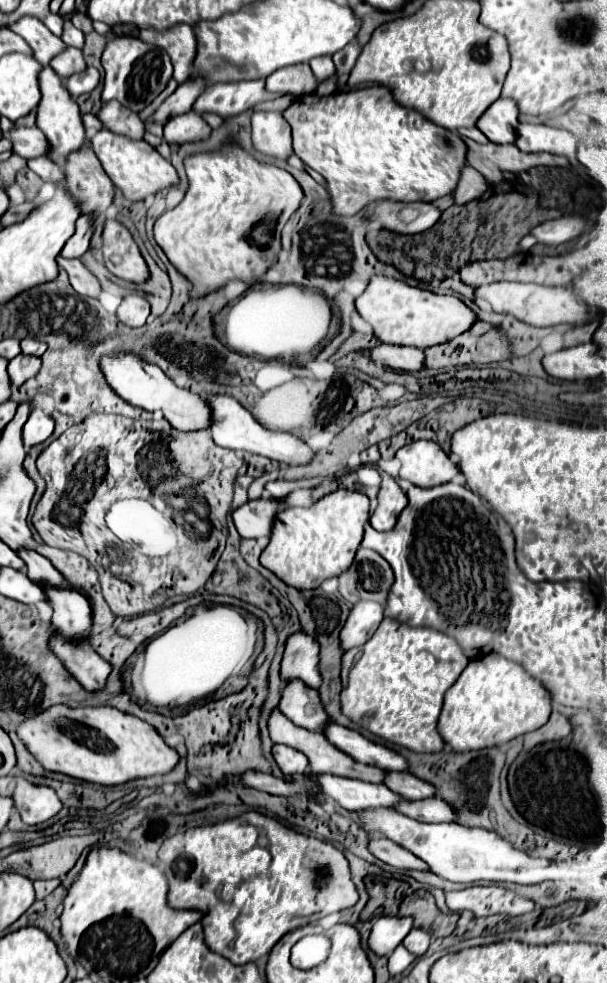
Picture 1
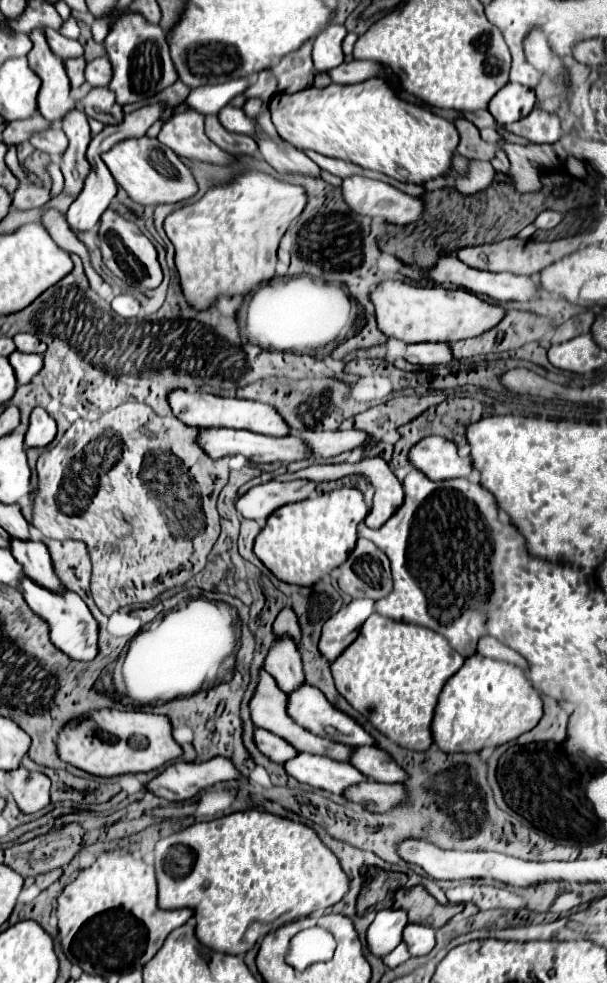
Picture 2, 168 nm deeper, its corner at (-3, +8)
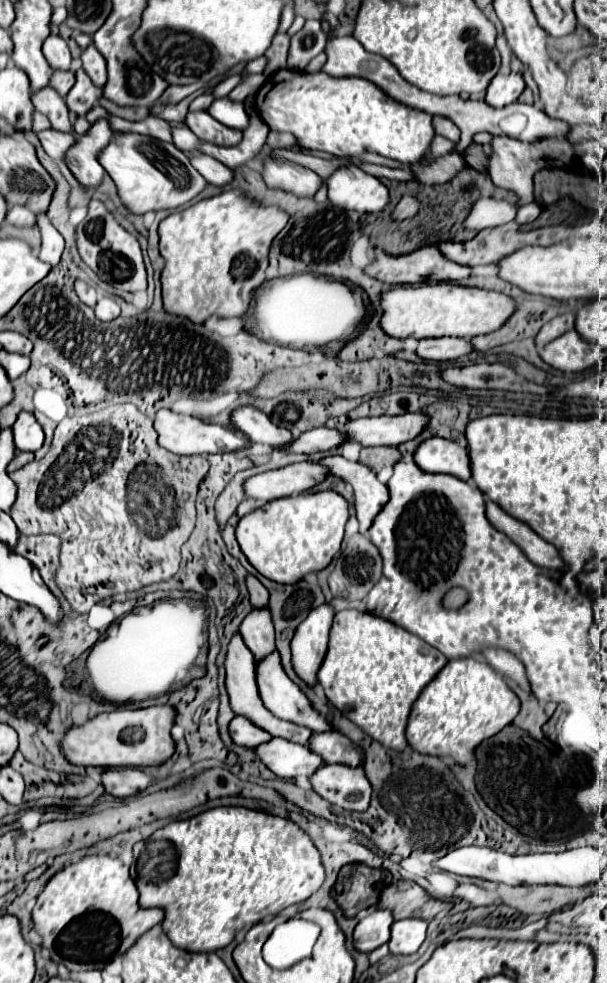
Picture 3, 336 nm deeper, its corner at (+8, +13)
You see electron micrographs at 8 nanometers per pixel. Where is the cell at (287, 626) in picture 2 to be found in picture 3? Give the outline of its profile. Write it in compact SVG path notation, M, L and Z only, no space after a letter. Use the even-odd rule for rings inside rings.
M247 576L247 588L251 594L253 608L267 608L269 606L269 590L255 576Z

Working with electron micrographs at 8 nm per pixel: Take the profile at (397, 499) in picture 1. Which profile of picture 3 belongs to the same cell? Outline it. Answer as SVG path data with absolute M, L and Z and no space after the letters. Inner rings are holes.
M327 456L327 458L321 458L321 464L331 474L343 478L353 486L357 520L361 524L361 534L365 534L373 524L375 516L383 510L383 506L389 500L387 486L381 484L375 472L361 462L349 462L343 456Z

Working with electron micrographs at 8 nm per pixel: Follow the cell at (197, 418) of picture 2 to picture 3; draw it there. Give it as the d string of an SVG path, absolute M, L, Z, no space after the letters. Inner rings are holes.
M239 406L231 414L231 424L237 432L243 432L251 442L267 444L267 446L283 446L293 434L287 428L281 428L271 422L271 418L257 406Z

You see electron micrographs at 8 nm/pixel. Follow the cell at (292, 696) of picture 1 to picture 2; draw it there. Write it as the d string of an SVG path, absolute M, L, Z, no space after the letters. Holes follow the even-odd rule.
M280 635L274 639L264 659L264 669L276 679L278 687L286 693L294 691L298 685L304 683L302 659L292 637Z

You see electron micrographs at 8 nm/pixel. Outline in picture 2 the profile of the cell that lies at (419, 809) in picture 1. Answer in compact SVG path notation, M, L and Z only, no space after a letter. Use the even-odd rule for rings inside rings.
M362 781L348 787L342 797L348 803L360 805L372 813L384 813L392 809L396 803L404 801L404 787L400 783L378 783L378 781Z

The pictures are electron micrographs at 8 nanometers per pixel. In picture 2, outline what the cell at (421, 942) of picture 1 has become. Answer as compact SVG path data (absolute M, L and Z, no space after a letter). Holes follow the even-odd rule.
M406 925L404 943L412 957L428 955L434 949L434 929L428 925Z

